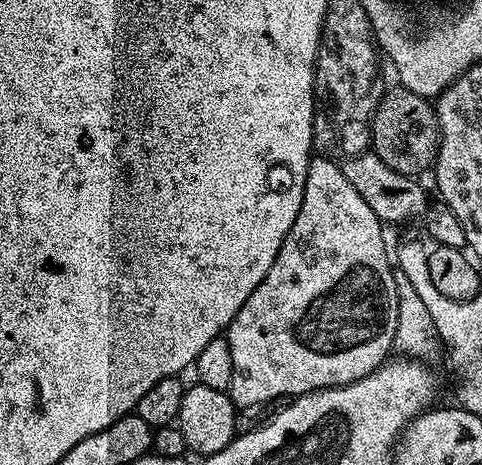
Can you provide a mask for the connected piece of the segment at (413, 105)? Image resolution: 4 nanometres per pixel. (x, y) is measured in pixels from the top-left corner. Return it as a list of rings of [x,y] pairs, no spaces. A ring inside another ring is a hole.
[[[405,89],[381,96],[380,106],[372,124],[372,151],[402,175],[417,176],[438,158],[438,113],[435,104]]]

